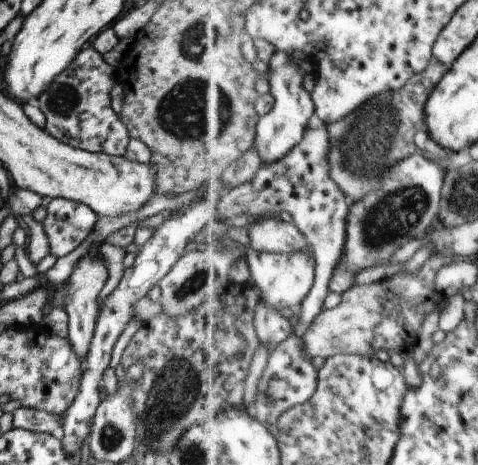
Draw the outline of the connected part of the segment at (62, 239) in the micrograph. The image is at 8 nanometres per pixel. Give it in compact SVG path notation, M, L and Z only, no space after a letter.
M55 198L46 202L46 218L42 223L49 238L50 254L64 257L75 250L95 229L98 217L85 205L68 199Z

